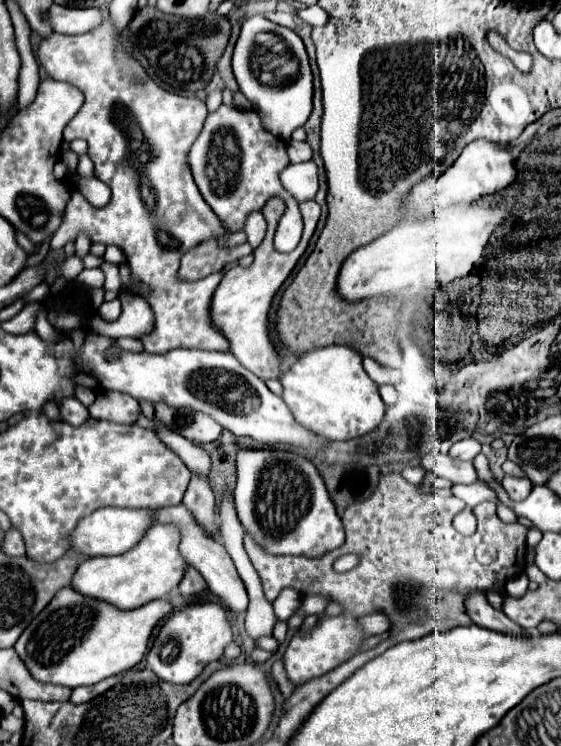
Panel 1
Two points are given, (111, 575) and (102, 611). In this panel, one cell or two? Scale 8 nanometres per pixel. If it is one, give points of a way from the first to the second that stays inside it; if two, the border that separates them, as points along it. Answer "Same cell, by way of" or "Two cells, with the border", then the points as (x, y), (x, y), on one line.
Two cells, with the border (71, 585), (77, 589), (77, 592), (85, 596), (109, 601), (109, 604), (117, 605), (117, 608), (125, 610), (140, 608), (159, 598), (169, 598)

